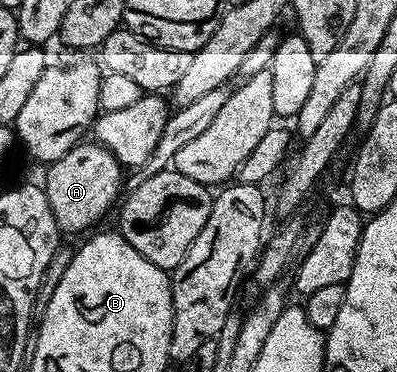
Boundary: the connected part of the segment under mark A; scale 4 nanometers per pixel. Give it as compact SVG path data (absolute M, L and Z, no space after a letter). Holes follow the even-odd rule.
M90 144L74 145L69 152L61 155L61 159L50 162L46 166L47 178L42 178L41 181L49 199L49 207L53 211L53 219L57 219L60 230L64 234L83 232L86 234L94 230L96 228L94 225L111 208L112 210L116 208L125 189L124 166L120 165L119 160L103 145ZM119 192L121 192L120 197ZM115 200L117 200L116 205ZM86 229L91 230L86 231Z

